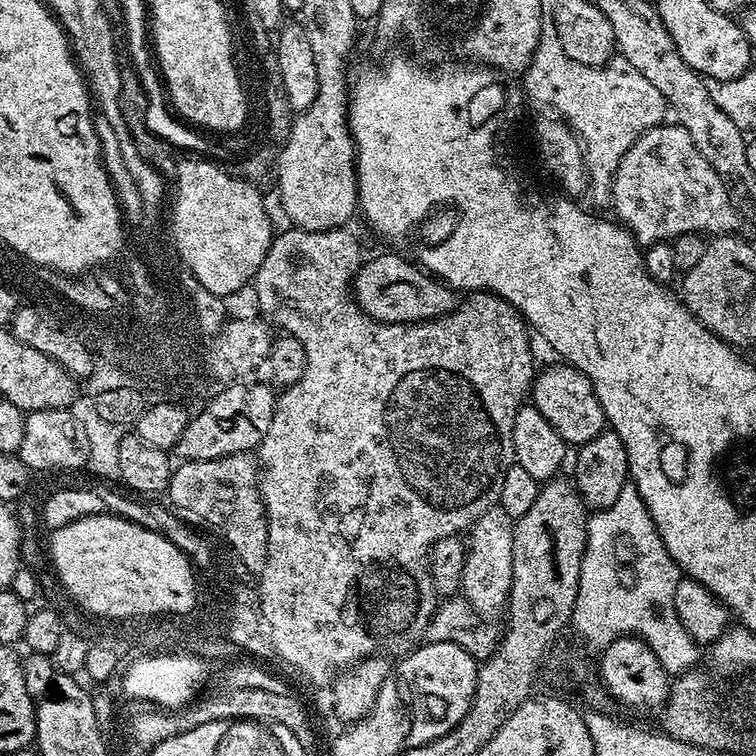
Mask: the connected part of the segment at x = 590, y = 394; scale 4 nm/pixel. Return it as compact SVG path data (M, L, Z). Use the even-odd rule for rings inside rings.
M555 363L535 377L530 389L531 403L535 404L538 410L542 410L542 416L554 426L554 430L558 430L565 444L579 446L590 442L590 438L594 438L606 428L604 411L596 397L594 386L590 378L586 378L586 374L582 374L572 365Z

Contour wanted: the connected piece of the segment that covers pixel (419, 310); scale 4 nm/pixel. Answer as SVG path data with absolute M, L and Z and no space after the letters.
M384 252L355 269L352 294L361 312L379 324L421 324L423 320L436 320L456 311L457 289L449 288L443 280L422 270L419 263Z

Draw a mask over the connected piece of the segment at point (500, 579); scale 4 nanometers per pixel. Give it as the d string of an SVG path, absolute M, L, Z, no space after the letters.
M499 506L487 508L487 510L476 519L476 523L470 529L472 541L469 539L466 544L466 559L464 569L460 572L460 586L463 599L470 602L470 606L480 615L481 621L496 622L505 615L508 607L508 599L512 593L512 575L514 574L514 534L512 529L514 522L506 510Z

